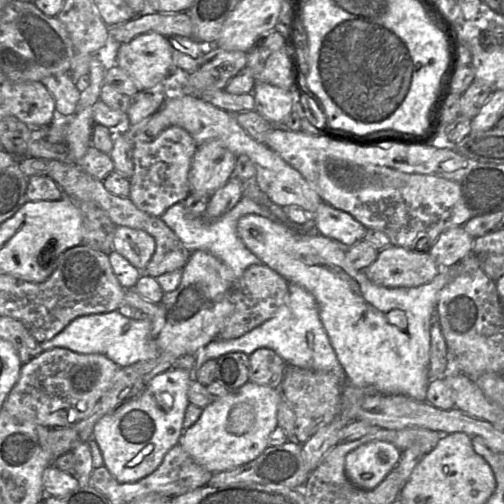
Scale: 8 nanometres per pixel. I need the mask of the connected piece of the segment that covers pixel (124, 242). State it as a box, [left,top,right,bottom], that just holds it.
[113,226,155,273]

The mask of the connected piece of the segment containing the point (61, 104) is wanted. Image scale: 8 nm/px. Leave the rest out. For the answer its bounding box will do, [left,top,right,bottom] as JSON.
[41,72,81,114]

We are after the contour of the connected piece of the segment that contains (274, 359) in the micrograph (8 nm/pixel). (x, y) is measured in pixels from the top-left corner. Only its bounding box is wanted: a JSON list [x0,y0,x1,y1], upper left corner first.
[249,348,286,388]

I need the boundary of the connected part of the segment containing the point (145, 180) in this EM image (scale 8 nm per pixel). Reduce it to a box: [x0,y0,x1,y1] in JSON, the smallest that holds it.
[128,125,197,217]

